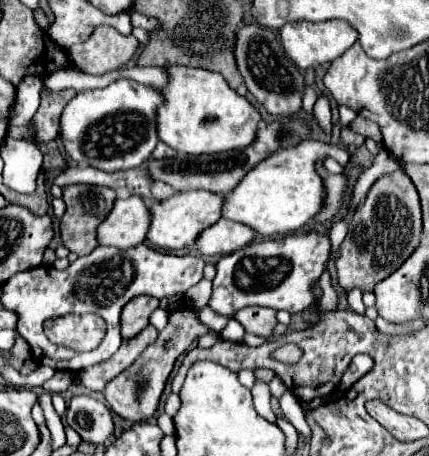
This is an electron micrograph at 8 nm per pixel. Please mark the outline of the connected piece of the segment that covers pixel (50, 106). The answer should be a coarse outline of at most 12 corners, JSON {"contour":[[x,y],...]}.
{"contour":[[41,93],[29,121],[35,141],[59,137],[59,117],[77,93]]}

